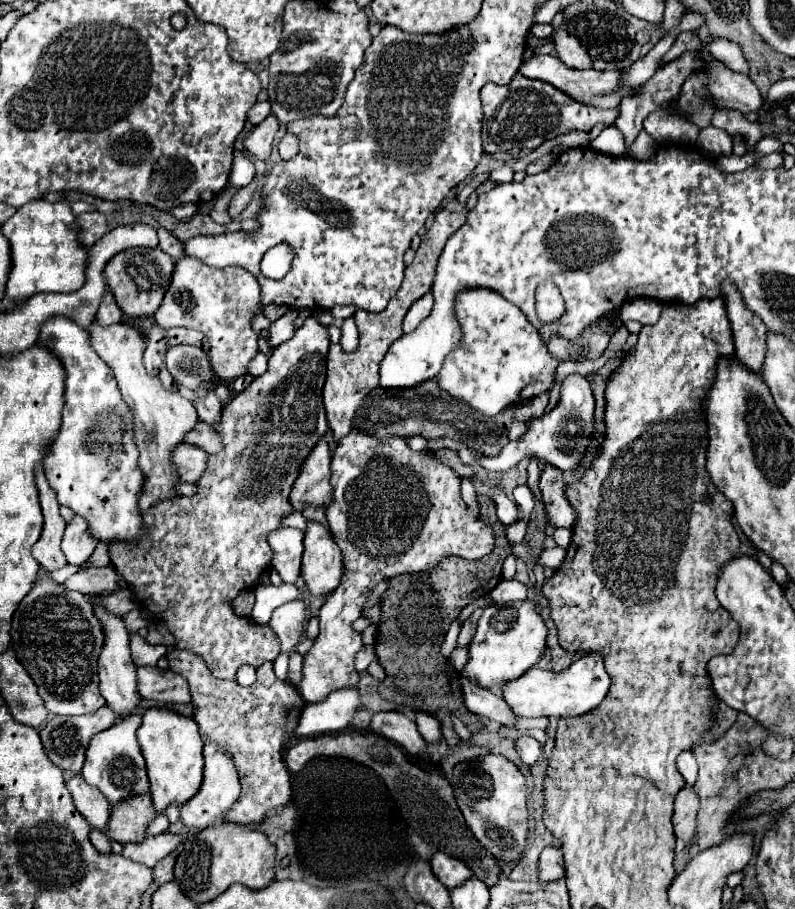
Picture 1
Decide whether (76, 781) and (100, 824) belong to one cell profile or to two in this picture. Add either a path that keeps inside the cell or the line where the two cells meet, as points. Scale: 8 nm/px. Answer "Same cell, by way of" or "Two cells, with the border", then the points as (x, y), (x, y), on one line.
Same cell, by way of (76, 790)

